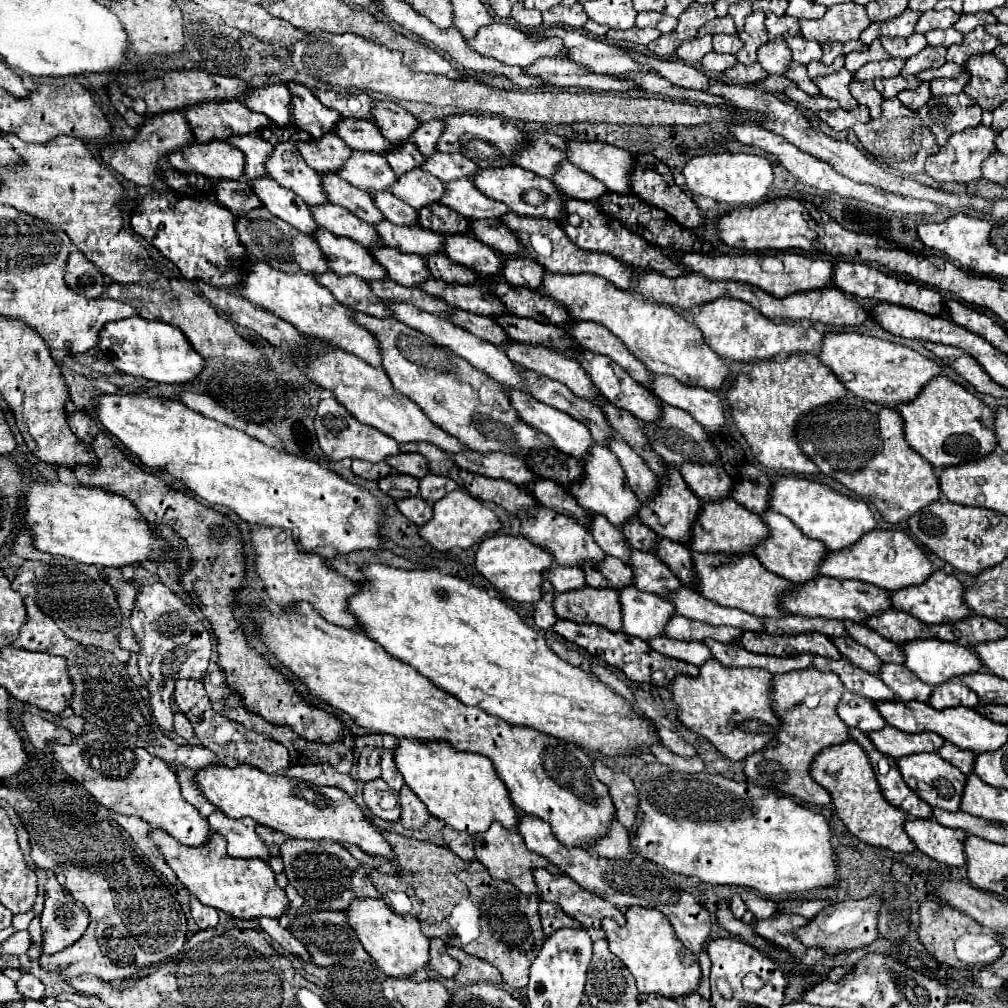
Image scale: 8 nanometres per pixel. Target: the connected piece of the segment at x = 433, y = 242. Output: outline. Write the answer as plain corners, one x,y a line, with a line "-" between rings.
385,220
383,224
375,226
379,230
379,236
383,242
391,248
397,248
407,254
417,254
417,256
431,256
437,252
445,250
445,238
437,232
431,232
427,228
403,228
397,224
391,224

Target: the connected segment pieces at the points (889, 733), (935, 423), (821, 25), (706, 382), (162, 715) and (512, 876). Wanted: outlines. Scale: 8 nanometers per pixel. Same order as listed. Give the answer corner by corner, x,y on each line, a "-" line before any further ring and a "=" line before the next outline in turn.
887,726
879,732
871,732
869,738
873,740
875,748
881,754
895,760
911,756
911,754
921,754
921,752
939,752
939,748
945,744
945,740
935,732
907,734
893,726
=
937,376
931,380
931,384
919,392
919,400
903,404
903,408
897,408
897,412
901,412
905,420
905,438
911,448
929,460
937,470
977,462
985,458
987,452
991,454
997,448
997,436
993,428
995,412
975,394
947,376
=
855,2
841,4
839,8
829,8
823,18
819,20
799,20
801,36
807,36
807,40
823,42
849,42
859,40
859,34
869,26
865,6
859,6
=
549,274
543,280
545,292
565,304
577,320
591,320
607,326
653,374
673,376
681,384
721,390
729,378
729,366
703,340
695,324
687,322
669,306
645,302
631,292
615,288
609,280
595,274
=
161,582
143,586
143,592
139,592
135,600
131,626
135,632
135,640
141,646
139,672
147,680
147,686
151,690
149,702
153,716
159,722
161,730
171,734
173,732
171,696
175,690
175,680
179,678
201,680
205,676
211,656
211,636
207,632
203,618
=
499,822
491,824
491,828
489,828
487,832
483,832
483,836
477,836
477,838
475,838
475,856
477,856
477,860
489,870
491,878
513,884
515,888
519,888
521,894
537,894
537,896
539,896
539,888
537,888
537,884
535,884
533,870
545,868
545,870
549,870
549,872
553,872
553,874
561,874
561,870
559,870
555,864
551,864
551,862
545,860
543,856
531,852
531,850
525,846
523,836
521,836
517,830
509,832
509,830
503,828
503,824
499,824

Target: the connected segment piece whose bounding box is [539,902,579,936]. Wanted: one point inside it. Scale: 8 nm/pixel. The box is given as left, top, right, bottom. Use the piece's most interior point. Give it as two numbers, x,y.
552,917

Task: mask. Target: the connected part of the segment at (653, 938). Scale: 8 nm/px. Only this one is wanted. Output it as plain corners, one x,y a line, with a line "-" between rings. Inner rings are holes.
631,906
623,910
627,924
619,926
615,920
603,920
609,950
629,968
637,980
641,994
661,994
665,998
679,998
697,990
701,982
701,968
697,956
687,950
675,936
669,920
659,910

